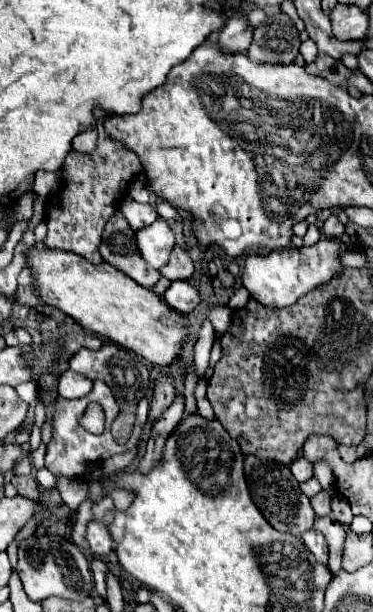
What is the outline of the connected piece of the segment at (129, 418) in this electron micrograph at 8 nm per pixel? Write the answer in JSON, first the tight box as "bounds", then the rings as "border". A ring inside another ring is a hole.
{"bounds":[70,342,152,442],"border":[[[104,342],[100,350],[86,350],[84,348],[76,356],[72,356],[70,368],[74,372],[90,378],[90,380],[104,380],[112,388],[112,392],[114,392],[120,408],[122,408],[120,416],[112,424],[112,436],[118,442],[126,442],[130,438],[130,430],[134,424],[134,408],[138,406],[138,400],[144,398],[148,394],[148,390],[152,388],[150,370],[148,370],[146,362],[140,356],[136,356],[134,352],[128,352],[128,350],[124,350],[112,342]]]}

